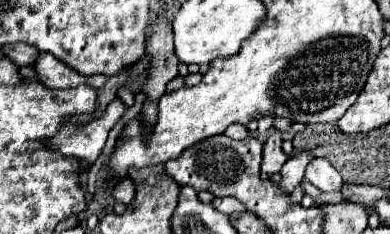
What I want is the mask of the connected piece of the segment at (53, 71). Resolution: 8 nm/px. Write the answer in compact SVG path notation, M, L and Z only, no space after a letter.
M39 53L37 63L33 67L39 75L39 81L49 89L69 89L69 87L79 87L81 83L89 83L89 87L99 89L107 81L105 75L85 77L49 53Z

